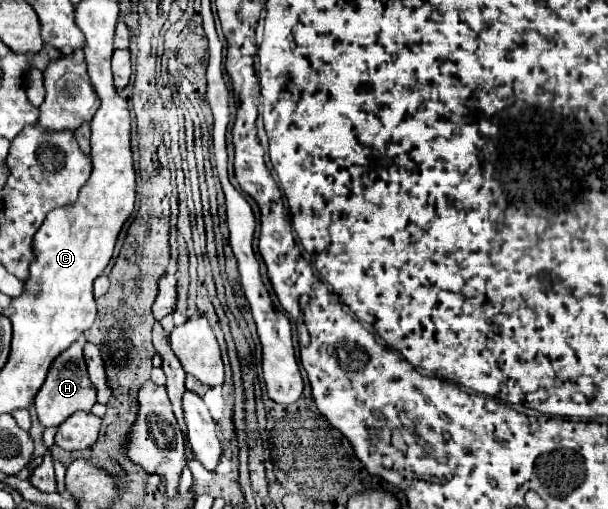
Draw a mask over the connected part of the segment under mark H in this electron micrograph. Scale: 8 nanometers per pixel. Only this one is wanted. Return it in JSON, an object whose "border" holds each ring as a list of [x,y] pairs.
{"border":[[[81,337],[75,345],[71,345],[71,349],[65,349],[55,359],[43,387],[39,389],[39,393],[35,397],[37,419],[43,427],[57,427],[73,413],[91,411],[91,407],[95,405],[95,387],[87,377],[87,367],[85,367],[85,359],[83,359],[83,345],[85,345],[85,339]]]}

